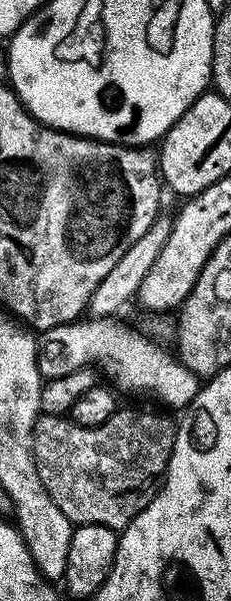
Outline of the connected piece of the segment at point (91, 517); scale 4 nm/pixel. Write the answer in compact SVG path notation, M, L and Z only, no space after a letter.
M120 408L96 428L77 426L66 416L39 413L34 425L34 463L40 472L40 480L44 480L44 488L48 488L48 496L56 500L56 508L60 508L70 522L84 526L100 524L121 532L154 498L166 476L176 433L175 419L158 410Z

